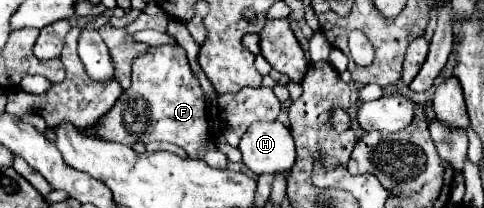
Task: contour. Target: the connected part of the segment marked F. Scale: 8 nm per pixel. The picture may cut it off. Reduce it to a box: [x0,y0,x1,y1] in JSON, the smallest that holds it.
[84,44,228,168]

